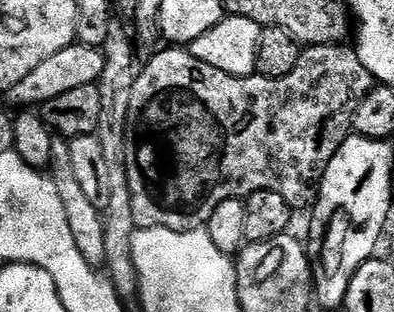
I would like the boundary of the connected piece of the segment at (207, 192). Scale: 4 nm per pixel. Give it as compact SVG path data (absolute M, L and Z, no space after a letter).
M327 43L317 47L304 47L296 68L284 77L272 79L259 73L246 77L234 77L230 73L222 73L222 69L214 69L214 65L206 65L206 61L198 61L191 50L172 45L169 51L160 51L148 64L139 68L134 89L130 93L130 111L126 117L126 177L130 183L133 217L137 228L165 227L171 231L199 231L210 221L210 213L222 205L222 201L244 199L250 193L269 191L282 193L286 201L294 209L311 208L320 192L320 182L324 176L326 165L330 165L330 157L338 153L342 141L346 141L352 131L354 113L374 86L370 72L359 61L359 55L351 46L339 43Z

